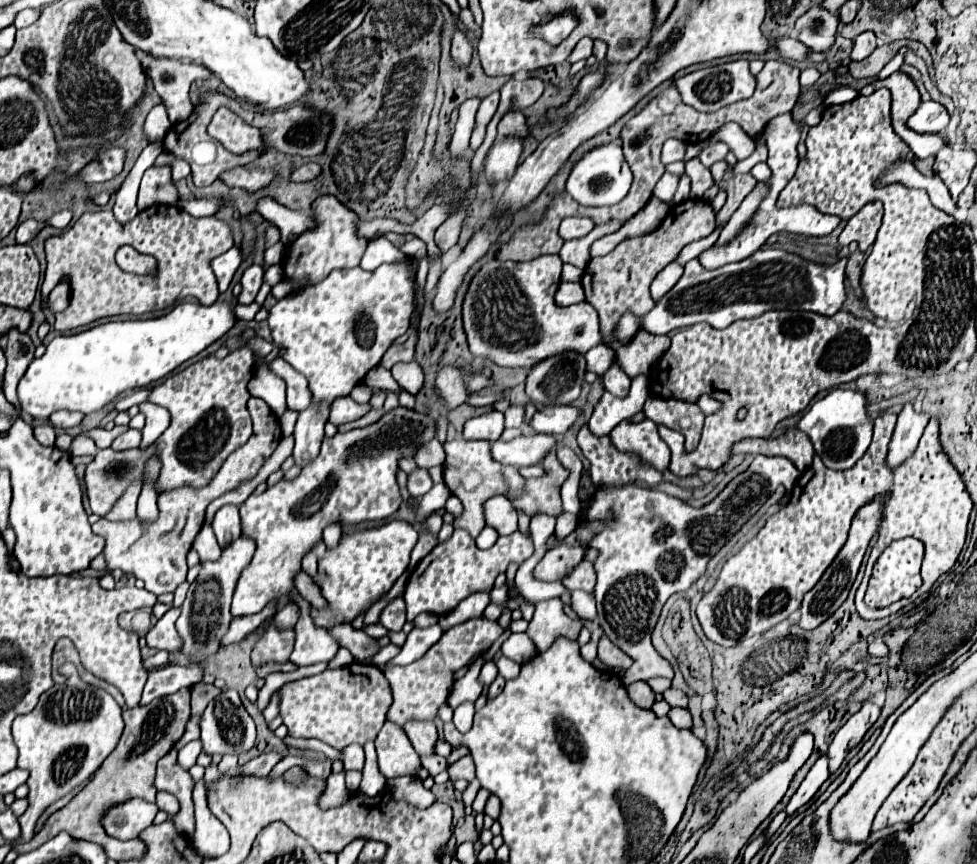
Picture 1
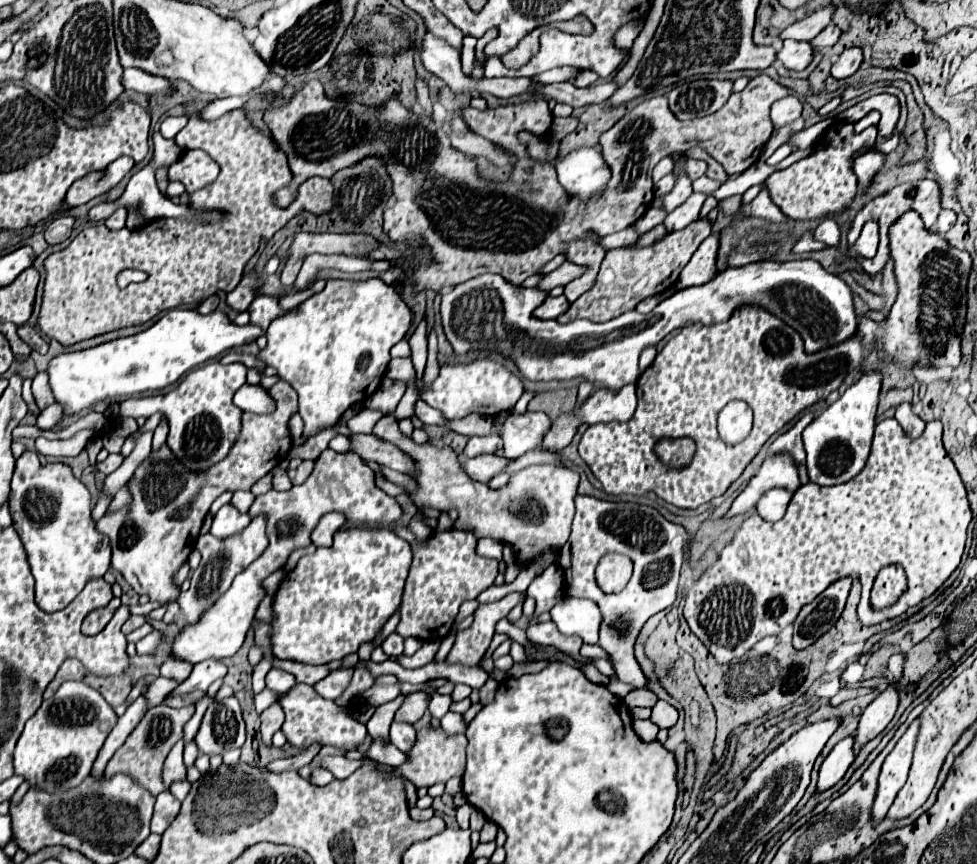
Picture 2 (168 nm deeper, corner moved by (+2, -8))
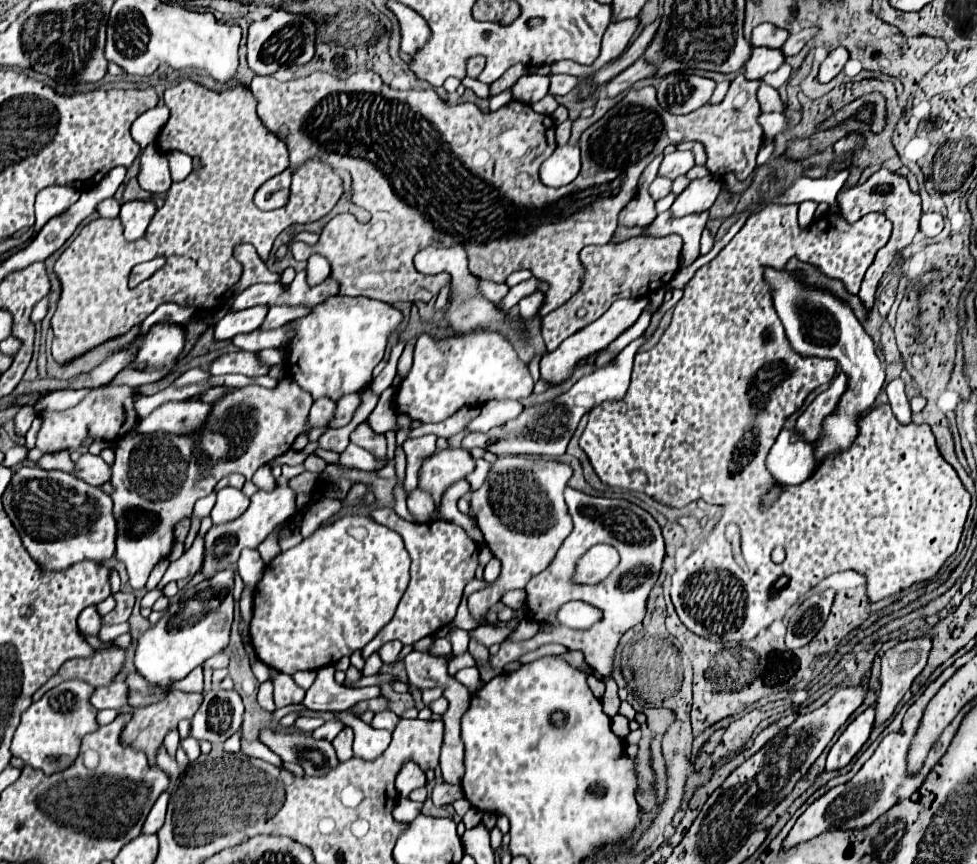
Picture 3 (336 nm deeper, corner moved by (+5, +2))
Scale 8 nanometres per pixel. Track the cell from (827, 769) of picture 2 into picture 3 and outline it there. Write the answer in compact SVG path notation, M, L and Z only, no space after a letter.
M875 705L865 709L853 723L847 725L847 729L841 733L841 737L827 755L827 767L825 767L827 771L845 767L859 753L859 749L865 745L865 741L871 735L873 717L875 717Z

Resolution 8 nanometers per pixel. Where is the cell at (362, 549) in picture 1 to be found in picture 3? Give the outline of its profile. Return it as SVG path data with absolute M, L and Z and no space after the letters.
M347 515L319 527L297 547L279 553L265 567L255 587L249 633L257 659L279 673L293 675L295 671L315 671L335 665L341 657L351 657L393 619L397 603L409 583L409 563L401 535L375 523L371 517Z

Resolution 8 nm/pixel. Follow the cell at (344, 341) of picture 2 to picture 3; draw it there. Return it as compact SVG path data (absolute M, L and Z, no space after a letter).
M343 295L329 297L325 303L313 307L313 311L307 317L293 321L297 325L297 335L285 347L287 351L285 375L293 379L301 389L311 393L313 399L329 397L337 401L341 395L357 393L371 383L371 373L375 365L385 357L387 337L391 331L395 331L401 319L403 319L401 311L383 301L373 301L367 297L343 297Z

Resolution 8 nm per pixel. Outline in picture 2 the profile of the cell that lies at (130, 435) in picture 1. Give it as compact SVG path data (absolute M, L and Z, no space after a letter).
M110 453L102 463L98 463L98 469L100 469L104 475L108 475L108 473L112 473L114 469L118 469L118 467L122 465L122 461L124 461L124 455L122 455L122 453Z

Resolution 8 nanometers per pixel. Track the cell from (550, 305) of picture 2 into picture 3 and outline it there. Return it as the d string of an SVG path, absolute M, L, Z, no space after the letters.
M539 291L531 293L529 297L525 297L525 299L519 303L519 313L521 313L521 317L525 317L525 319L535 317L537 311L539 311L539 307L541 307L541 303L543 303L543 293L539 293Z

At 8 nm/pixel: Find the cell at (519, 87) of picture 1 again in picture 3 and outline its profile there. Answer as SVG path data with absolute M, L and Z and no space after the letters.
M547 94L543 99L532 105L535 112L544 115L551 115L557 107L558 102L555 97L550 94Z

